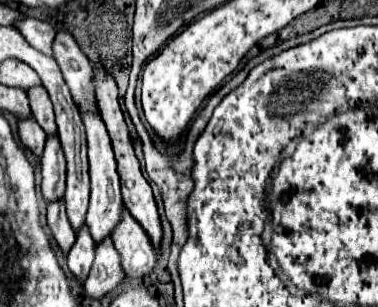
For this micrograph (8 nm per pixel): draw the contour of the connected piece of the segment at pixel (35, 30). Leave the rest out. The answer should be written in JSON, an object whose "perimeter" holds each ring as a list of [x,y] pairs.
{"perimeter":[[[23,17],[17,23],[17,29],[23,33],[23,37],[27,39],[27,43],[35,49],[39,49],[41,53],[53,55],[51,53],[51,41],[55,37],[55,29],[53,25],[49,25],[47,21],[39,21],[33,17]]]}

